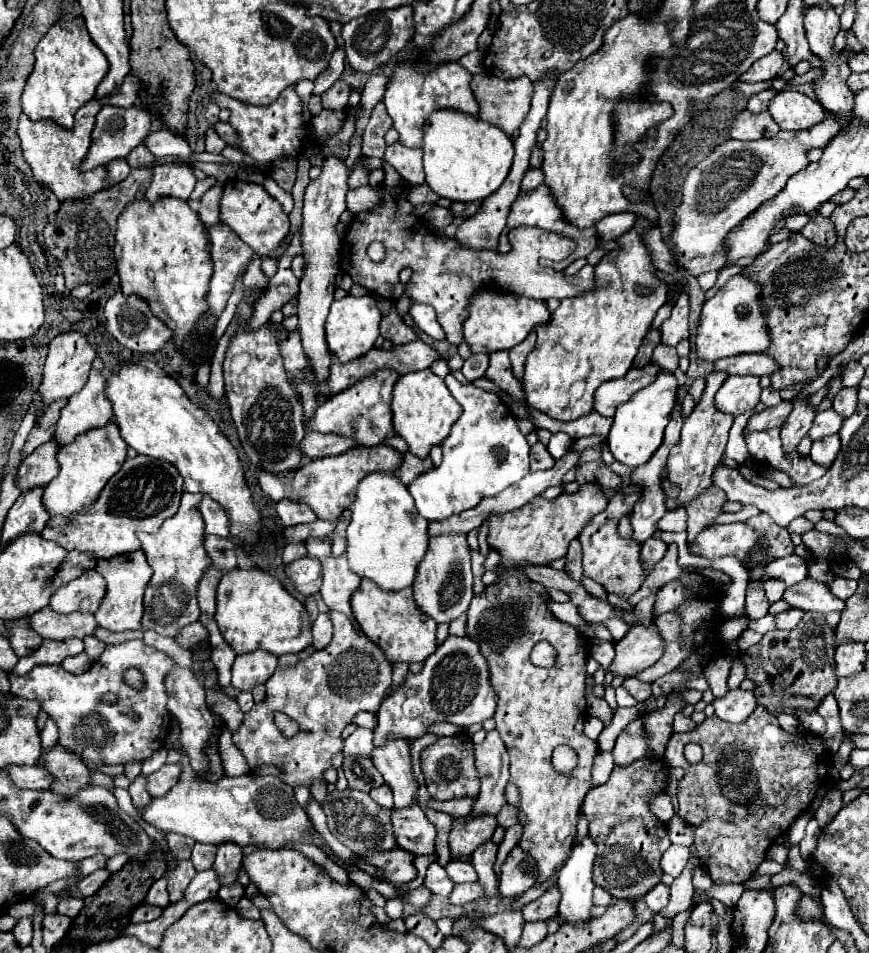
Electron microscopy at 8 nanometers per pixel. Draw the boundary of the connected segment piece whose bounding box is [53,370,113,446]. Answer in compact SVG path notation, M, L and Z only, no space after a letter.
M91 370L83 390L73 394L67 406L61 408L53 440L59 446L65 446L73 442L75 436L87 430L107 426L111 418L113 418L113 408L111 402L105 398L105 376L97 370Z

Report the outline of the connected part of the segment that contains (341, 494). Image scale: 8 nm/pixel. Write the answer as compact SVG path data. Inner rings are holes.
M379 444L379 446L355 446L339 456L327 456L321 460L311 460L303 466L299 466L297 470L291 472L281 472L281 474L273 474L267 470L261 470L257 480L261 490L265 492L265 496L269 496L273 502L279 502L283 498L293 500L293 502L301 502L307 504L319 520L329 520L335 522L339 518L339 514L351 506L353 498L355 498L355 488L357 482L363 478L363 474L369 474L373 470L397 470L401 466L401 458L403 454L399 454L395 448L387 446L387 444Z

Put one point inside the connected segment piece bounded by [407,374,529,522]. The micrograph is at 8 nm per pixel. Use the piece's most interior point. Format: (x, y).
(484, 454)

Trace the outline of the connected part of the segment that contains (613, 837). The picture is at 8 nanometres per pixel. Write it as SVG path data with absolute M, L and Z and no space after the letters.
M647 756L629 766L615 766L609 780L593 786L581 804L581 812L589 820L589 836L597 846L593 882L617 900L639 900L663 878L659 860L671 840L665 824L651 812L649 802L653 794L661 794L667 788L669 770L667 760L663 766L663 758Z

